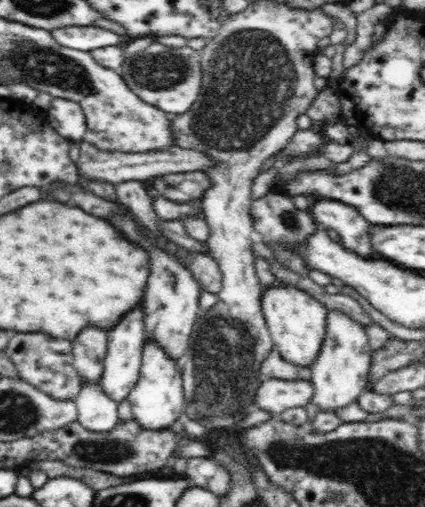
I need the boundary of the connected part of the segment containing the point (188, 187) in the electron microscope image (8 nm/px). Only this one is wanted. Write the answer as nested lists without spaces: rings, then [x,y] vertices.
[[[201,171],[167,173],[167,175],[154,176],[152,186],[163,197],[181,203],[191,199],[200,199],[203,191],[211,187],[211,180]]]

